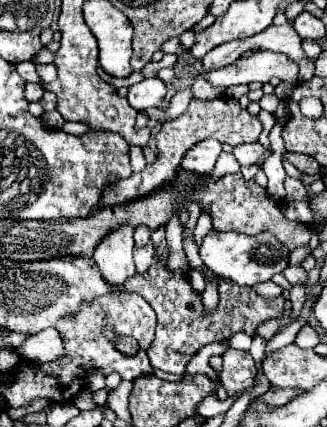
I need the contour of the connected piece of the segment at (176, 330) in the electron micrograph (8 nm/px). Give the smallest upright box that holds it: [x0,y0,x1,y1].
[119,241,285,375]

